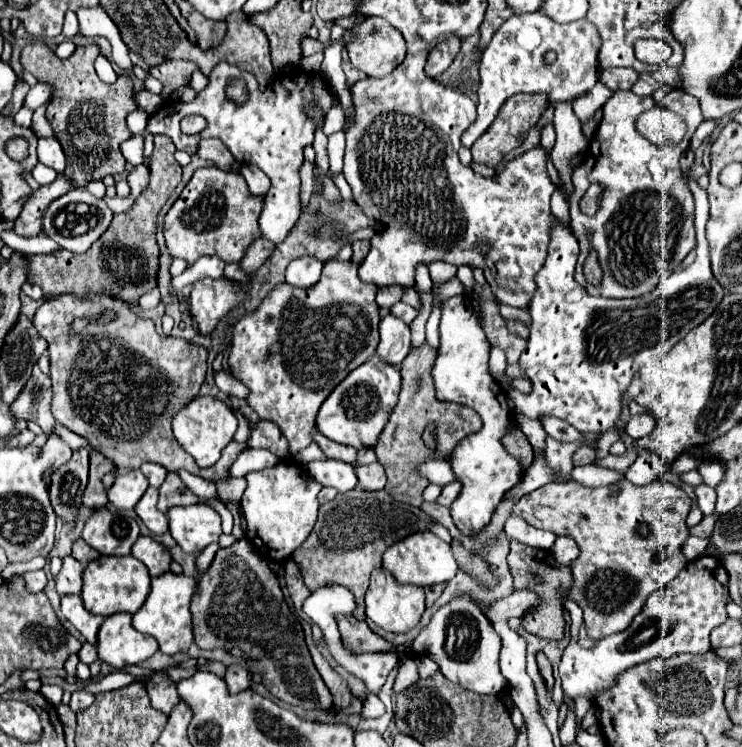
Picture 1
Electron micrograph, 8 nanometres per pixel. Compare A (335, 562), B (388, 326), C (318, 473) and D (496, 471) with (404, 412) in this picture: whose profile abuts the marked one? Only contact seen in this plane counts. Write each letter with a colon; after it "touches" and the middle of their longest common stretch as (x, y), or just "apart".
A: touches (400, 501)
B: touches (406, 356)
C: apart
D: touches (454, 402)

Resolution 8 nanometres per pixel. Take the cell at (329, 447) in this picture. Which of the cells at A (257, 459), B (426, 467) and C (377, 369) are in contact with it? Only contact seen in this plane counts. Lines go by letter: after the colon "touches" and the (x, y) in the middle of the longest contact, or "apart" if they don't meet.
A: apart
B: apart
C: touches (335, 440)

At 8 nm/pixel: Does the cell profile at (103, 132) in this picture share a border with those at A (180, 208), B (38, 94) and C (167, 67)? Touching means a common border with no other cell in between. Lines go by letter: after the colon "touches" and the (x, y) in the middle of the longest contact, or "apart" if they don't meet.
A: apart
B: touches (46, 82)
C: apart

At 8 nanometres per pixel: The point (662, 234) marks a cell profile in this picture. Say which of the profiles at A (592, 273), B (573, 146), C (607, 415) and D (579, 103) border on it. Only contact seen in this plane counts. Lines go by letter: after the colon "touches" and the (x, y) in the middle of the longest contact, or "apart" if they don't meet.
A: touches (596, 263)
B: touches (572, 185)
C: touches (615, 297)
D: touches (607, 99)

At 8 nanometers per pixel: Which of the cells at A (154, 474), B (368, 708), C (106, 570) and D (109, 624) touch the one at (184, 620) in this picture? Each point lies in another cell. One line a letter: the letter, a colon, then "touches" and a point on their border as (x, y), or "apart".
A: apart
B: apart
C: touches (145, 599)
D: touches (144, 632)

